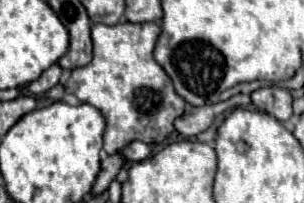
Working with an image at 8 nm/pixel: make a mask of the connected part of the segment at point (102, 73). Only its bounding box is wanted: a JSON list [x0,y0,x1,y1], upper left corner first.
[65,22,185,154]

